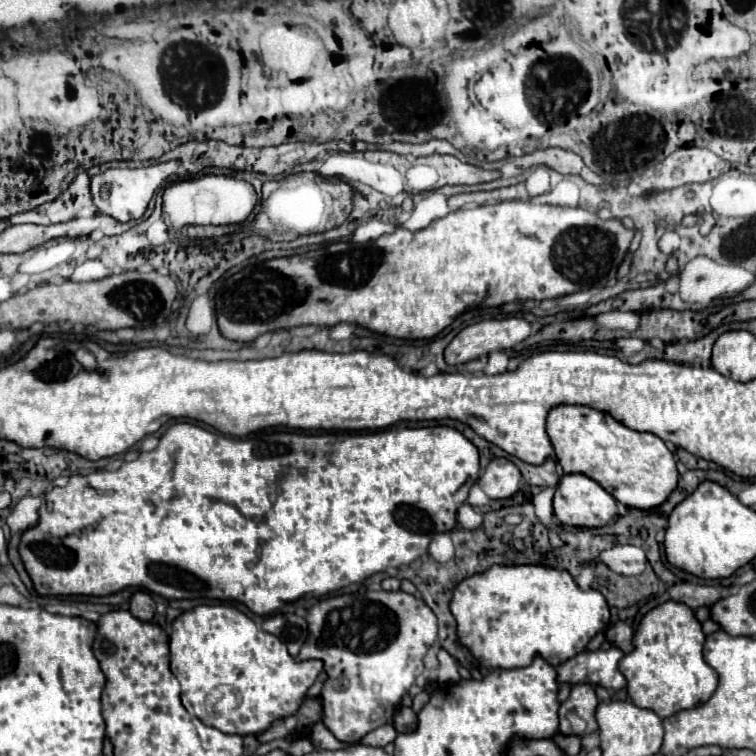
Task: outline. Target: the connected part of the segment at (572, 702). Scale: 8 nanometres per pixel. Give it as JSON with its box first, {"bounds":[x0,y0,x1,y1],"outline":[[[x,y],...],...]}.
{"bounds":[559,684,599,734],"outline":[[[575,684],[569,698],[561,704],[561,710],[559,710],[559,720],[561,720],[561,726],[559,726],[559,732],[561,734],[573,734],[573,728],[567,720],[567,714],[571,710],[577,710],[577,716],[579,718],[585,718],[587,722],[587,734],[589,732],[595,732],[597,730],[597,720],[595,720],[595,708],[597,708],[599,700],[595,696],[595,690],[591,684]]]}

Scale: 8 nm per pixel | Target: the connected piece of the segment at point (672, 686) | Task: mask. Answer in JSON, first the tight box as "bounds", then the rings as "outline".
{"bounds":[619,600,719,718],"outline":[[[669,600],[649,610],[633,636],[633,650],[619,662],[631,700],[641,708],[655,710],[661,718],[707,702],[719,684],[719,676],[703,660],[703,644],[701,622],[687,604]]]}

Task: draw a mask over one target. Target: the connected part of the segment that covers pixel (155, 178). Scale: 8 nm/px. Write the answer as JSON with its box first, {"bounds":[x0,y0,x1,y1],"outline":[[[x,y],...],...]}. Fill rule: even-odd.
{"bounds":[91,160,181,222],"outline":[[[179,160],[161,162],[161,164],[153,164],[153,166],[143,166],[143,168],[111,168],[111,170],[103,172],[103,174],[93,176],[93,180],[91,180],[93,202],[95,202],[95,206],[99,208],[99,212],[117,218],[119,222],[137,220],[137,218],[141,218],[143,212],[147,210],[147,204],[149,204],[149,200],[153,198],[155,190],[157,190],[169,176],[173,176],[179,168],[181,168]]]}

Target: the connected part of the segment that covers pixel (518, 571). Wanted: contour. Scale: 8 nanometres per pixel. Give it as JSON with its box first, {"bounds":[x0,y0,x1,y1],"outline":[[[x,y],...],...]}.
{"bounds":[451,566,609,668],"outline":[[[491,566],[483,574],[465,578],[453,592],[451,612],[457,620],[459,642],[483,662],[485,668],[521,668],[539,654],[557,666],[581,650],[609,624],[609,606],[599,590],[581,590],[569,572],[545,566]]]}

